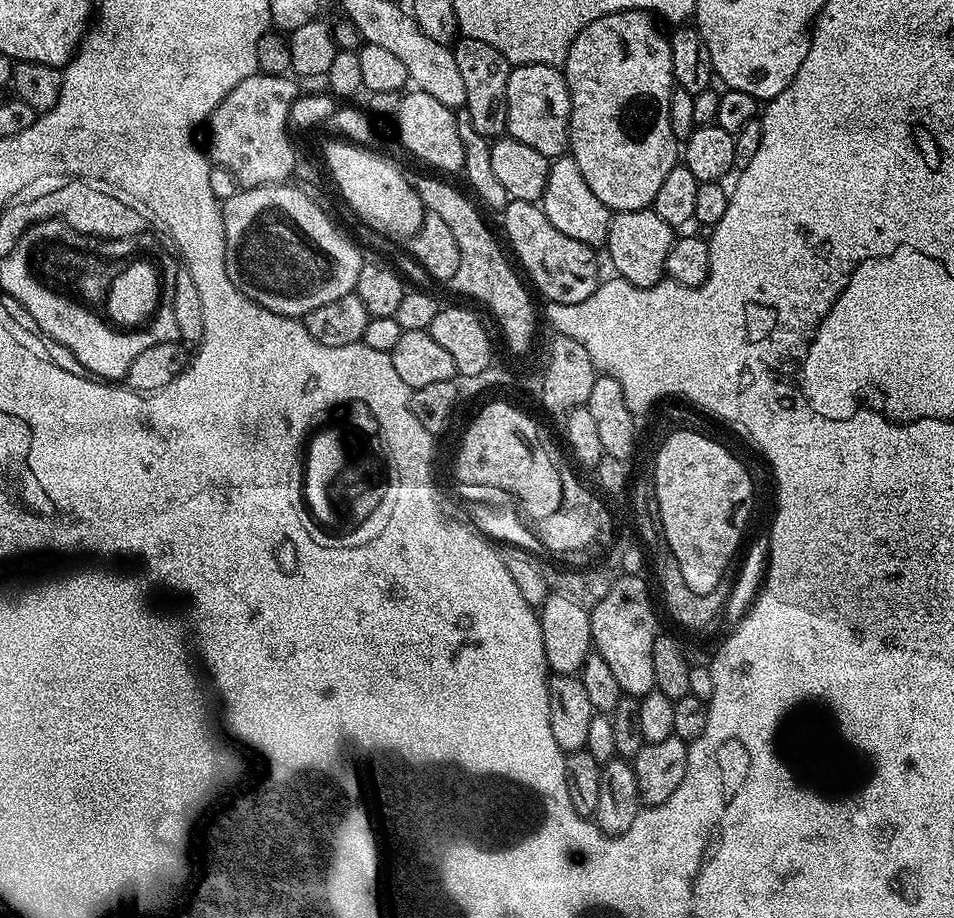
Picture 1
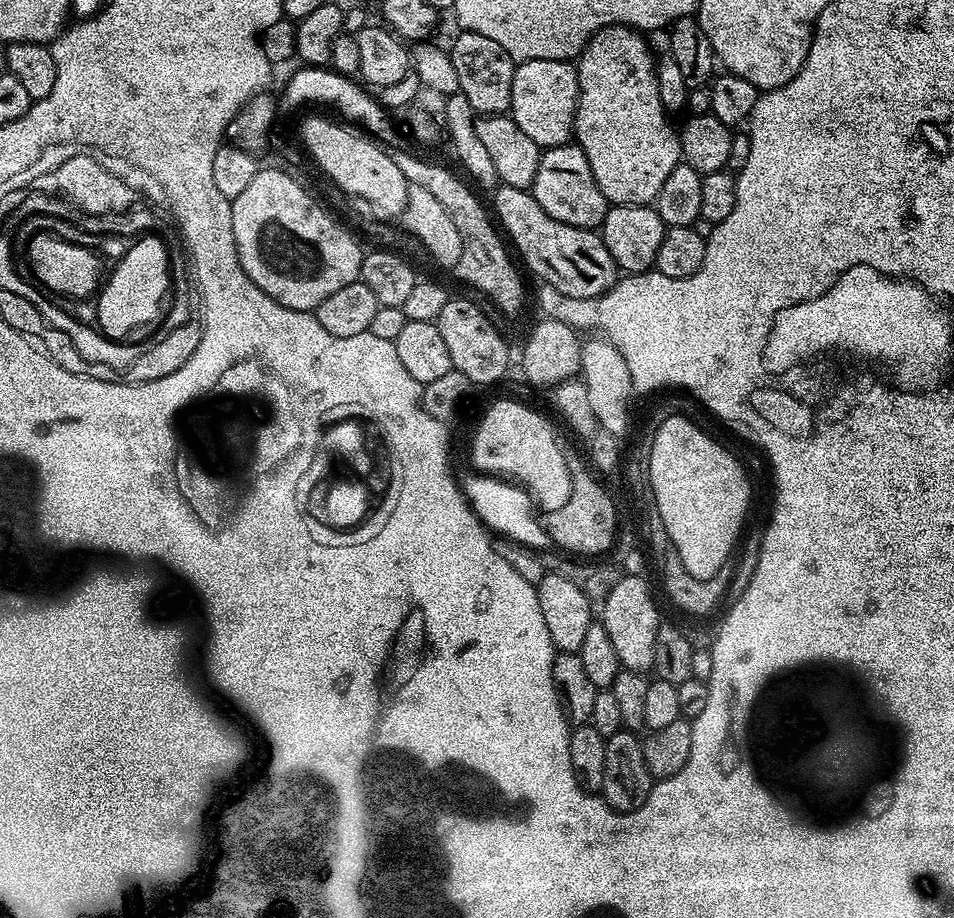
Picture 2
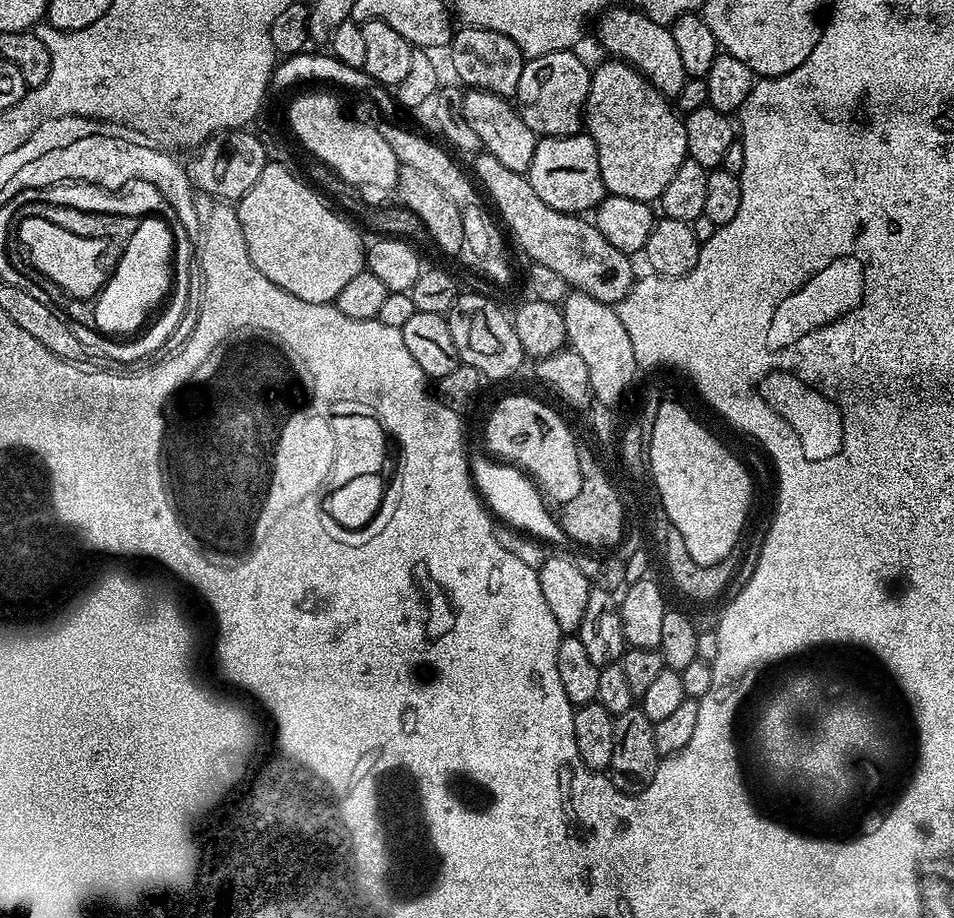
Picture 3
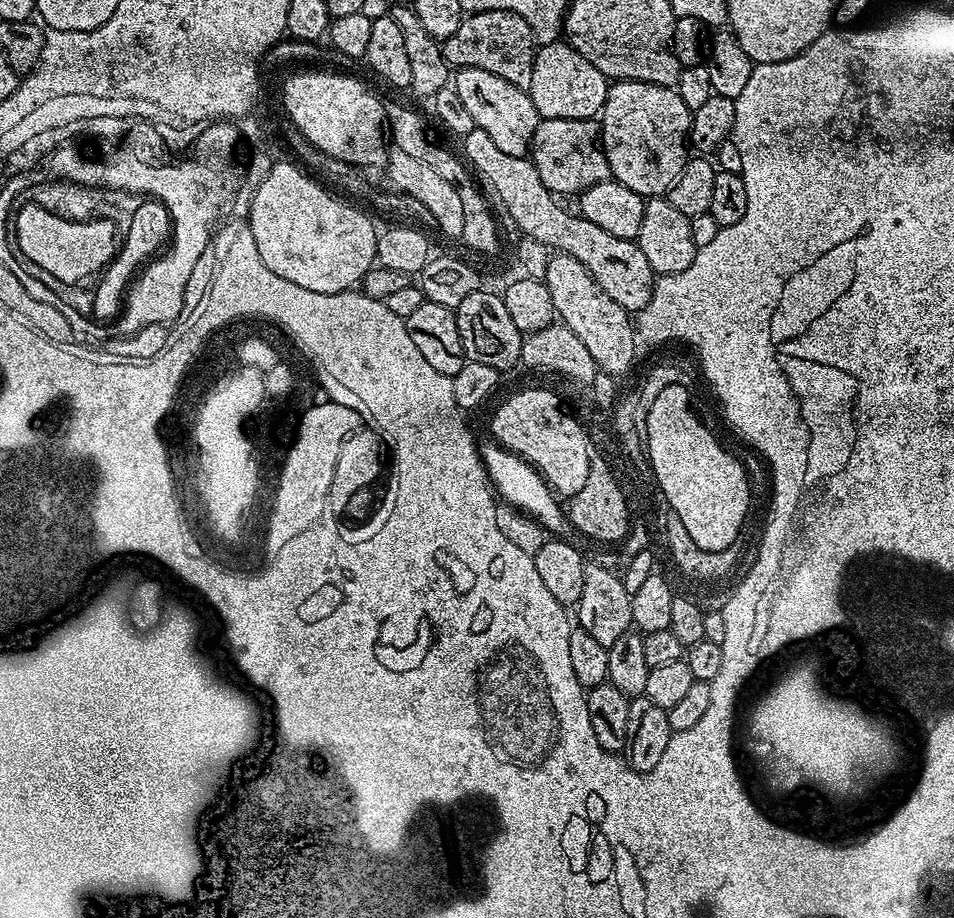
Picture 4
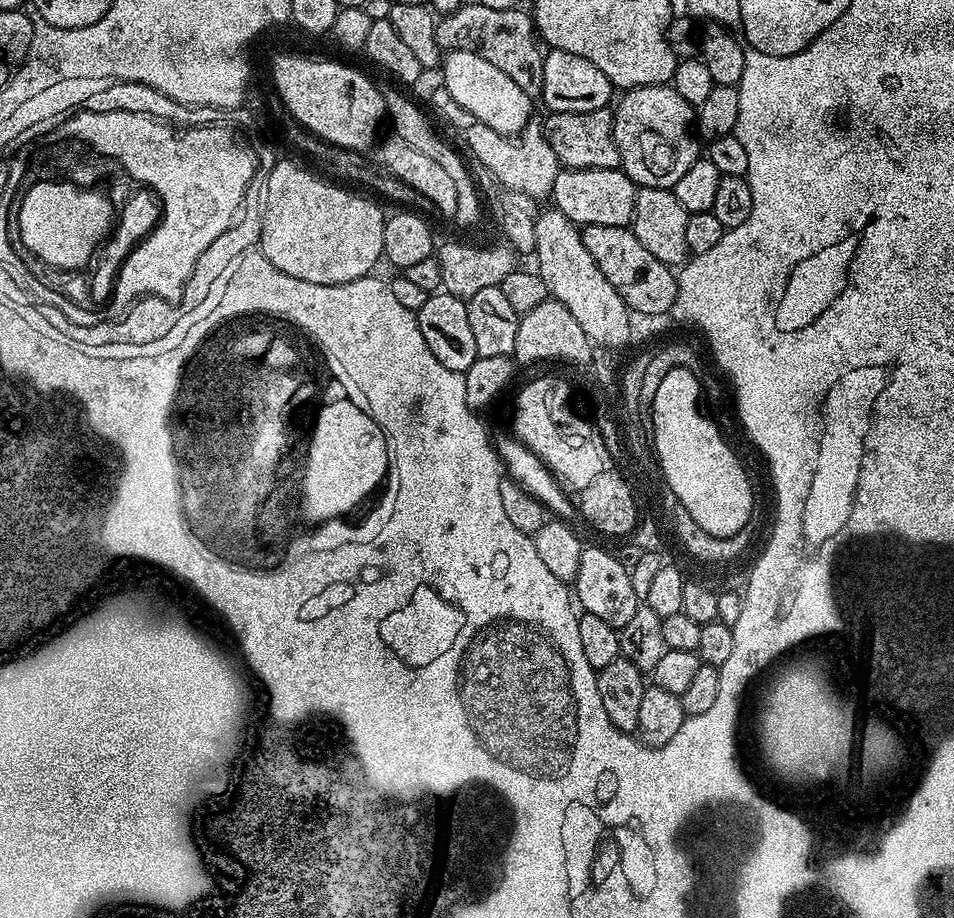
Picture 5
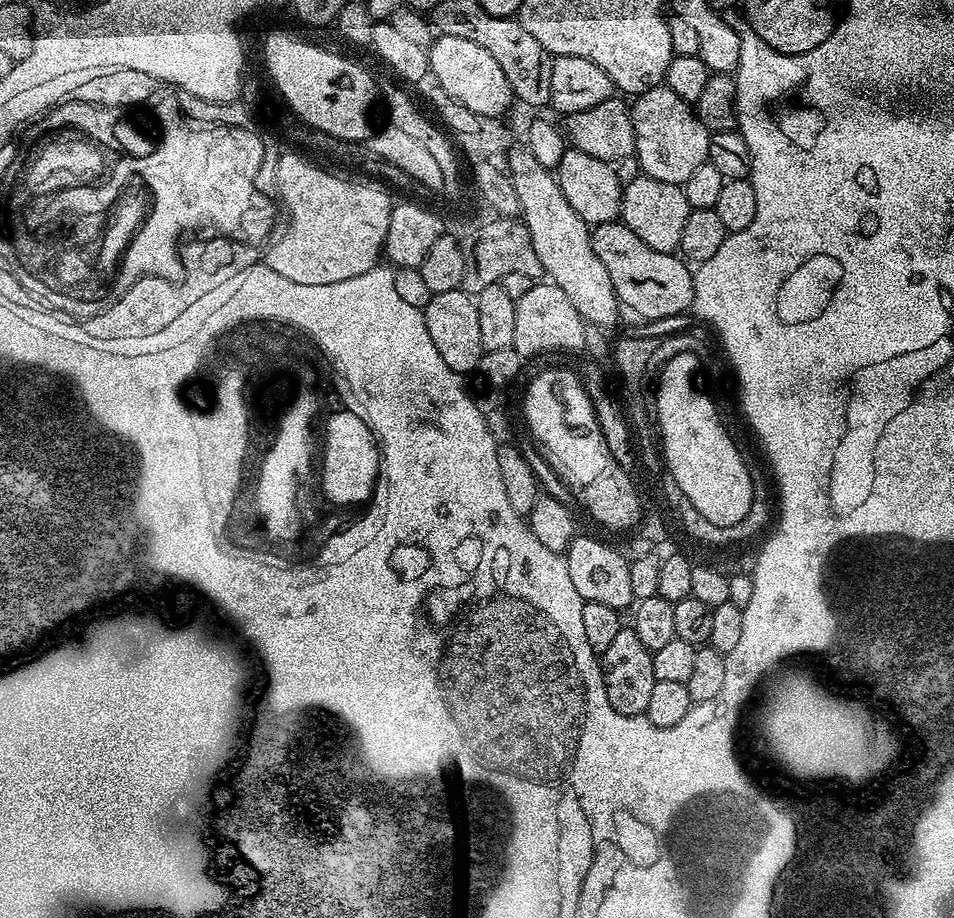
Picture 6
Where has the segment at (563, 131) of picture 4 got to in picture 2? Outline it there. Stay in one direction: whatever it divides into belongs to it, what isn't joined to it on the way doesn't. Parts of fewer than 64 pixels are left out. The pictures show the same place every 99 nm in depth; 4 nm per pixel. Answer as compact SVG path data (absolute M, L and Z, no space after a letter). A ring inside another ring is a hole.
M575 142L541 151L538 174L534 174L530 195L538 202L541 212L550 214L550 218L558 222L566 222L579 228L599 229L610 207L602 190L598 190L598 182L594 182L594 170L590 170L586 154Z

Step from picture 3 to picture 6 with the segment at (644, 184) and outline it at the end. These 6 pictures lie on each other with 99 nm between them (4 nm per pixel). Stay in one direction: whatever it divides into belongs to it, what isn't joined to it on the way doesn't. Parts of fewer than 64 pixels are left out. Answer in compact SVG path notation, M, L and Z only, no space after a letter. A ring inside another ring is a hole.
M661 86L639 93L631 101L630 111L636 143L634 160L640 163L643 175L683 186L698 166L708 163L708 128L702 126L695 107L678 98L674 90Z

